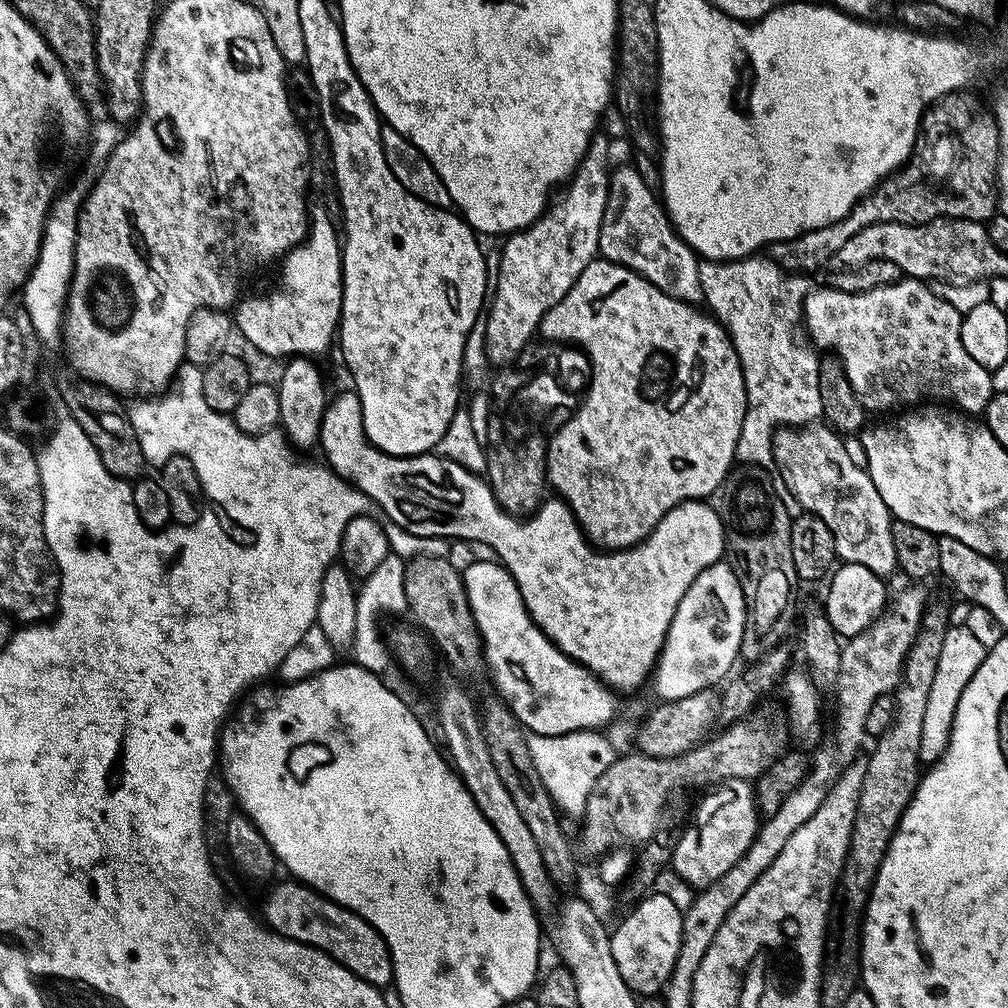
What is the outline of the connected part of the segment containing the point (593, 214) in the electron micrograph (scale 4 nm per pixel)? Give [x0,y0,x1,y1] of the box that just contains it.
[484,135,613,365]

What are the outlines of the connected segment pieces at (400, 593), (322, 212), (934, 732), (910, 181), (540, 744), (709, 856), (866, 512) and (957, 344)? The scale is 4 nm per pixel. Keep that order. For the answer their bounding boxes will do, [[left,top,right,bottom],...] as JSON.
[[354,521,449,677],[234,207,344,358],[920,627,986,765],[770,90,1000,274],[528,730,617,817],[670,780,762,890],[772,422,897,578],[802,278,992,414]]

